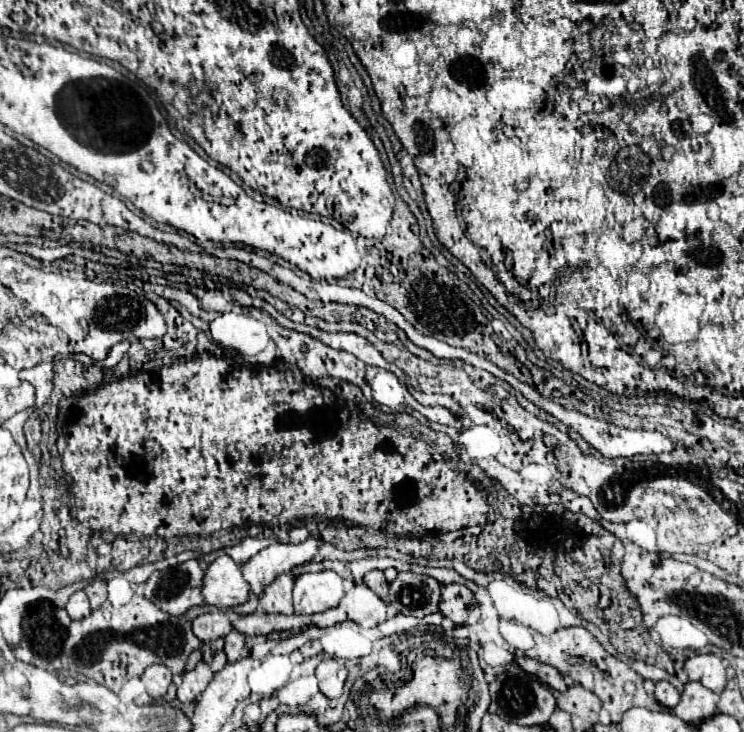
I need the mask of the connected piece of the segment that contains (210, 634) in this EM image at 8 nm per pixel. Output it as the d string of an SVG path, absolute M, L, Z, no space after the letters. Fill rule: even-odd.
M223 611L203 613L197 619L193 619L193 635L201 641L213 641L219 637L225 637L231 629L233 629L231 619Z

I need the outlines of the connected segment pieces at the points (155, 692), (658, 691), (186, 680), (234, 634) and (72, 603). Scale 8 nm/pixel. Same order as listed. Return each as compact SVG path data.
M155 663L145 669L145 673L141 675L141 681L145 683L149 697L161 699L167 693L167 687L171 685L171 671L165 665Z
M657 681L657 685L655 685L655 699L657 699L663 707L673 709L673 707L679 703L681 695L679 695L679 691L677 691L669 681Z
M199 661L195 665L195 669L183 673L183 683L177 687L177 699L181 703L195 701L197 695L201 695L205 691L211 677L213 677L213 671L209 669L209 665L205 661Z
M231 631L227 637L225 637L225 653L227 653L227 659L229 661L235 661L241 657L241 649L243 649L243 643L245 643L245 637L239 633L239 631Z
M85 591L73 593L69 597L65 609L67 609L67 613L69 613L71 619L83 619L83 617L87 617L91 613L91 607L89 607L89 599L87 599Z

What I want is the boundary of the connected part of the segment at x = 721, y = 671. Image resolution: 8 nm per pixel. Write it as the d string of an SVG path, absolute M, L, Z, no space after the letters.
M713 653L689 657L685 661L685 671L691 681L699 681L715 693L721 693L727 683L727 669L723 665L723 659Z

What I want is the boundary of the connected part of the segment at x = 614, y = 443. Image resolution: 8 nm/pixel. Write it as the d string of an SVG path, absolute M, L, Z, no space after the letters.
M503 369L497 371L497 375L501 375L501 379L507 381L513 389L521 391L525 399L529 399L531 403L535 403L535 405L541 407L543 411L547 411L547 413L551 413L553 417L557 417L557 419L559 419L561 423L565 423L569 429L577 431L577 433L579 433L585 441L589 441L603 457L633 457L633 455L637 455L637 453L669 453L669 451L673 451L673 449L677 447L677 443L675 443L671 437L667 437L667 435L663 435L663 433L659 433L659 431L625 429L625 427L617 427L617 425L613 425L613 423L609 423L609 421L583 415L583 413L579 413L579 411L569 411L569 409L561 407L559 403L553 403L553 401L541 397L535 389L531 389L527 383L521 383L521 381L515 379L513 375L505 375Z

